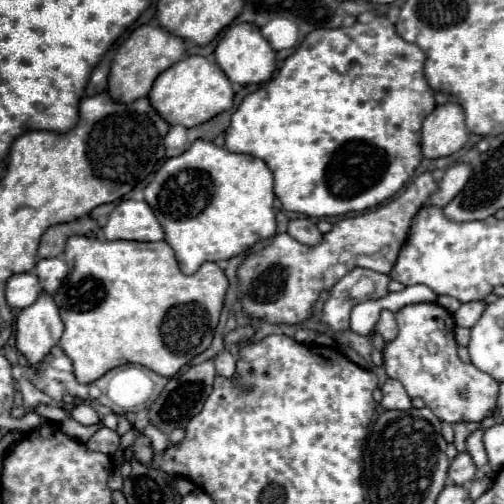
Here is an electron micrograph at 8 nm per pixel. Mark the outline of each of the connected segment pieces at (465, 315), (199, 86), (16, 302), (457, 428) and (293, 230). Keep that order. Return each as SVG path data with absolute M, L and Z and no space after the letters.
M471 301L471 303L463 303L461 307L459 307L459 311L455 311L453 315L455 315L455 323L459 325L459 327L467 327L467 329L471 329L475 323L477 323L477 319L481 317L481 313L485 311L485 303L481 303L481 301Z
M191 55L181 59L173 67L165 69L155 79L149 99L169 125L195 127L231 109L233 89L231 89L231 81L227 79L227 75L221 71L221 67L215 61L209 61L207 57L201 57L201 55Z
M33 271L29 273L17 273L7 281L7 303L13 309L25 309L35 303L35 299L41 295L43 287Z
M455 423L453 425L453 431L455 431L455 447L457 451L465 451L465 439L471 431L479 429L479 423Z
M307 217L289 221L287 233L289 233L293 239L297 239L299 243L303 243L303 245L317 245L317 243L321 243L321 239L323 239L323 233L317 229L315 221L311 221L311 219L307 219Z

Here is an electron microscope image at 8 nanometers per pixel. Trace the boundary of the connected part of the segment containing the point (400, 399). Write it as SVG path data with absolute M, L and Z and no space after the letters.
M387 379L381 391L383 391L381 405L385 409L411 409L411 397L397 379Z

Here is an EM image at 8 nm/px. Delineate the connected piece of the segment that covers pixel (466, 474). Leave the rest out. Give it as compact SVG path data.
M457 453L457 457L449 465L449 479L455 485L465 485L475 477L475 463L467 453Z

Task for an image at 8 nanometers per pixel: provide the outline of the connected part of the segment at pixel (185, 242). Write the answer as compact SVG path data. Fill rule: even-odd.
M199 139L183 155L167 159L163 167L155 173L153 181L145 187L145 201L159 219L165 231L165 241L175 251L177 263L185 275L195 273L205 261L231 259L247 251L259 239L275 235L275 193L273 173L269 171L269 167L257 157L231 153L211 141Z

